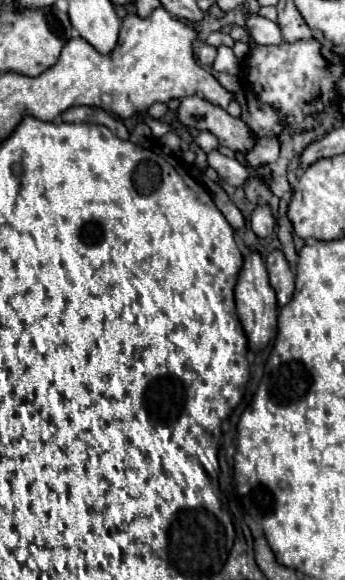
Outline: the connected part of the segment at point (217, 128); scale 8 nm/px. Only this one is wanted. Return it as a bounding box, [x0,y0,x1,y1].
[178,96,258,154]

